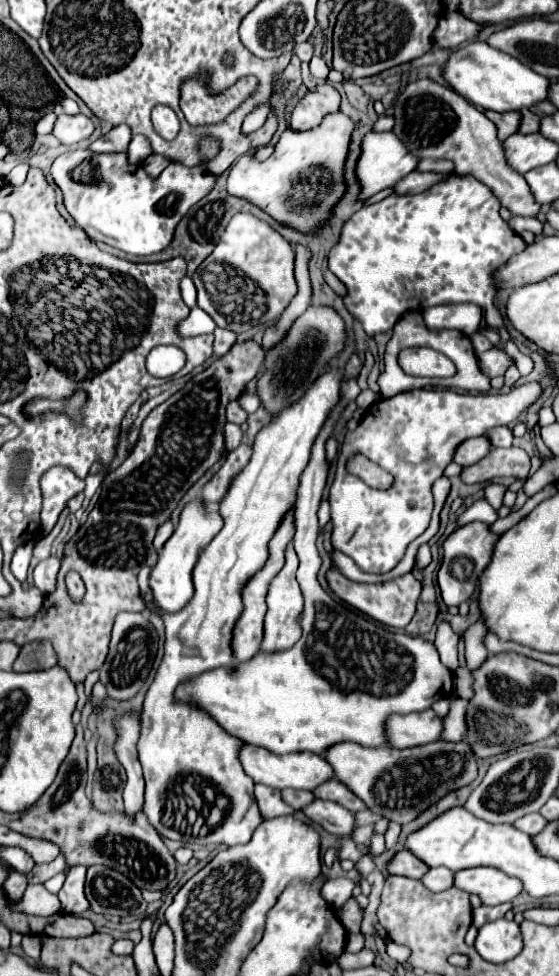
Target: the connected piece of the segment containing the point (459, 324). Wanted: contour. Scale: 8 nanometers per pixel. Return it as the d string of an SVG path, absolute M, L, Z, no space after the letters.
M438 305L422 315L430 329L458 329L466 335L474 333L482 321L480 305Z

